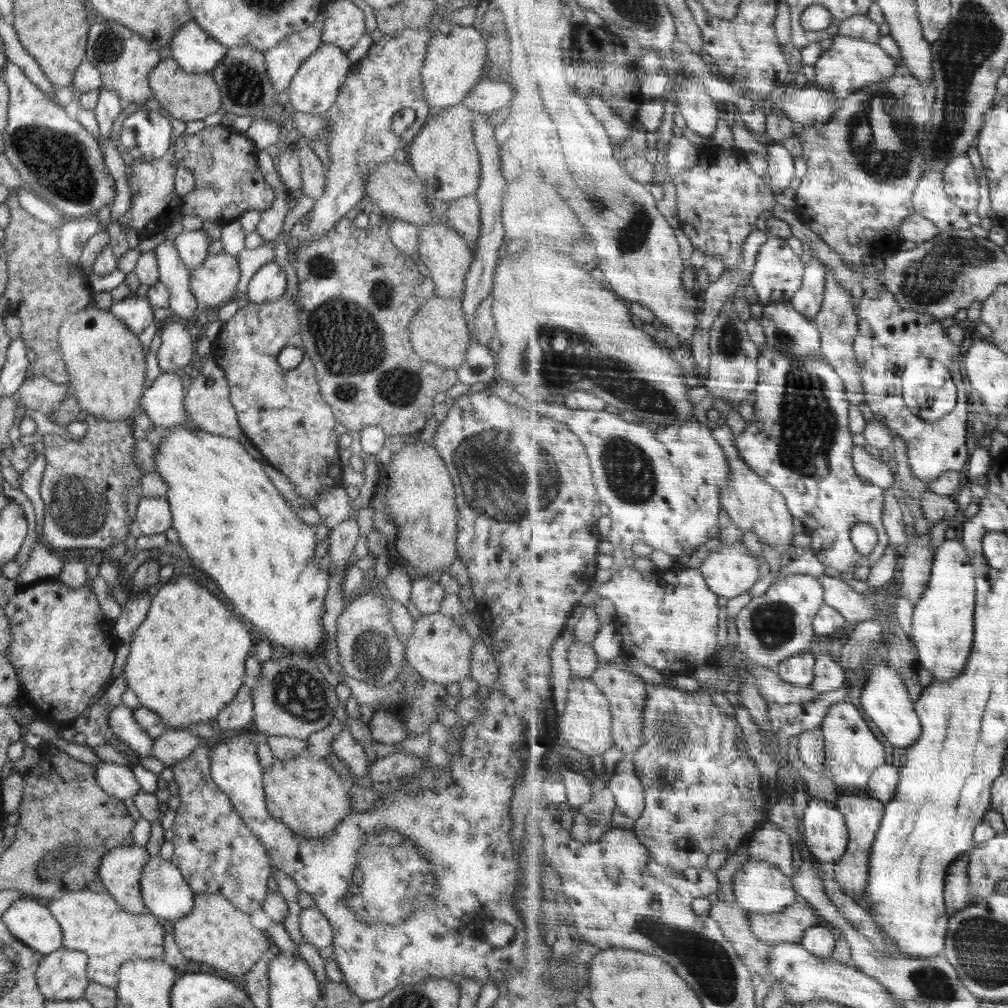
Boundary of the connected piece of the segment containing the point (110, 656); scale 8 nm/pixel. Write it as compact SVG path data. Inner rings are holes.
M54 578L23 589L15 587L4 612L12 632L12 645L8 647L7 659L16 670L21 694L36 712L36 720L55 726L72 725L112 674L116 650L124 643L114 630L115 621L105 617L90 588L72 588Z

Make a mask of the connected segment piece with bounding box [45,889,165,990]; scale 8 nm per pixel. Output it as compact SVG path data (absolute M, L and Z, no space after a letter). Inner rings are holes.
M88 889L70 890L70 892L61 893L58 898L45 903L51 916L58 922L62 930L63 948L84 952L88 956L87 976L90 981L115 990L119 982L117 973L124 962L138 958L142 958L142 960L144 958L163 960L164 958L163 937L165 931L157 918L150 912L148 914L125 912L108 892L97 893Z

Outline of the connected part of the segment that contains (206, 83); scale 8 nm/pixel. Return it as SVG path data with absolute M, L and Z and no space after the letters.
M162 58L152 70L150 70L149 86L161 106L161 110L173 119L190 122L190 120L202 120L209 114L223 112L219 87L214 83L213 76L206 74L192 74L184 71L174 58Z

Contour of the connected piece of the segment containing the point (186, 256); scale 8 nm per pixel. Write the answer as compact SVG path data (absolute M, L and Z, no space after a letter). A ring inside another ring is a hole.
M185 230L173 241L180 258L188 270L196 270L204 264L212 247L211 240L202 230Z

